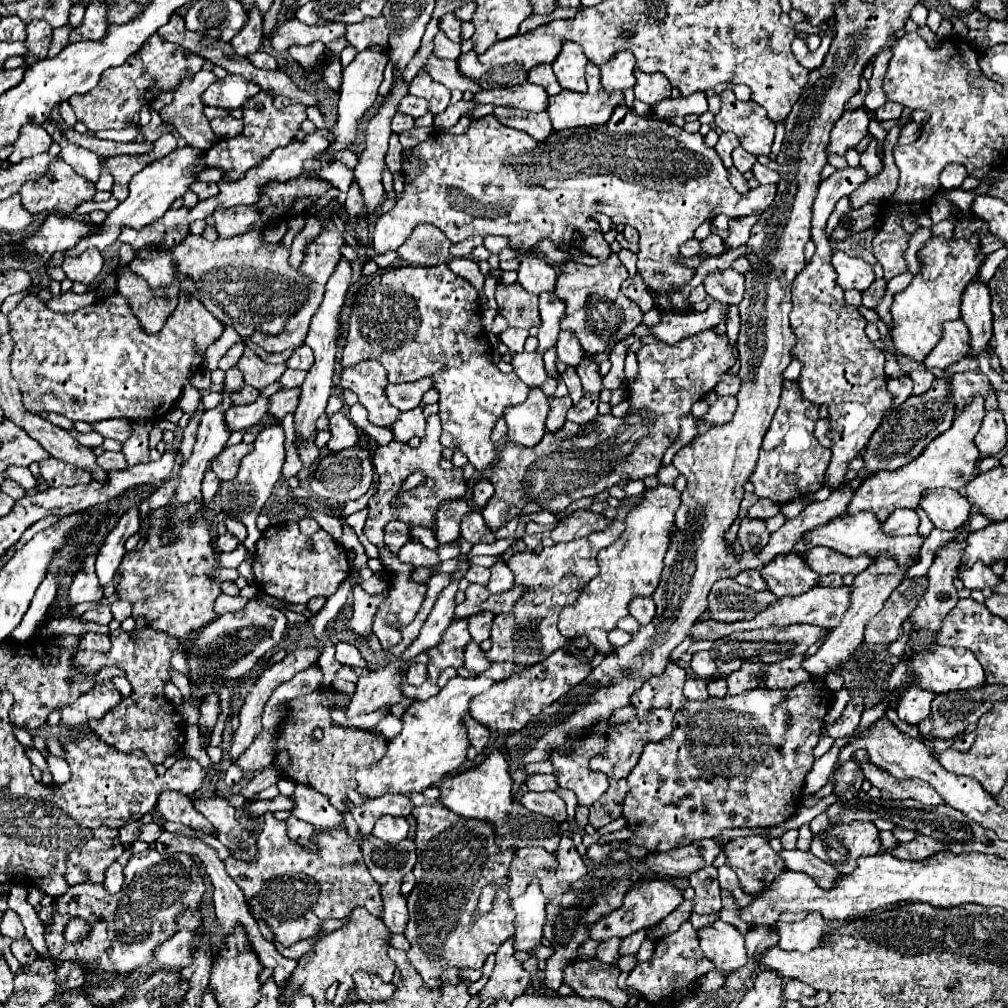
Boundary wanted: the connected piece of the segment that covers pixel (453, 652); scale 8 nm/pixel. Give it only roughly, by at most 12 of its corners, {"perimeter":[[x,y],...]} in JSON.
{"perimeter":[[456,620],[428,654],[428,682],[444,668],[462,668],[472,640]]}

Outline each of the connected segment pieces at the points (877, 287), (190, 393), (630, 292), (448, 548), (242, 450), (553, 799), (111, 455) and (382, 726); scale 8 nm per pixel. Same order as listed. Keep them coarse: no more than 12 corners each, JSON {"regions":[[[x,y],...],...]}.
{"regions":[[[876,280],[862,294],[866,308],[876,308],[884,296],[886,280]],[[190,384],[186,386],[178,406],[192,416],[196,412],[200,392]],[[640,274],[622,282],[622,294],[644,314],[654,308]],[[457,542],[440,546],[436,552],[441,561],[457,557],[460,549]],[[252,444],[226,446],[210,464],[220,480],[238,474]],[[526,792],[528,810],[566,820],[566,804],[556,792]],[[102,452],[98,464],[104,470],[126,468],[122,452]],[[392,714],[382,718],[374,732],[392,740],[402,730],[402,722]]]}

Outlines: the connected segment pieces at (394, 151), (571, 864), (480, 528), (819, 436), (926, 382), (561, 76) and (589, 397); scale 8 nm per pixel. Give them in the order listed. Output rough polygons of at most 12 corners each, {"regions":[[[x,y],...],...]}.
{"regions":[[[392,134],[386,152],[386,166],[392,174],[402,170],[402,146]],[[570,836],[554,856],[558,882],[572,884],[586,874],[586,862]],[[478,512],[462,518],[462,538],[492,544],[496,536]],[[818,420],[814,426],[814,438],[824,448],[830,448],[830,438],[826,428],[830,428],[828,420]],[[912,370],[914,394],[926,392],[934,382],[930,370]],[[562,44],[552,70],[564,90],[586,92],[580,44]],[[584,394],[568,412],[570,422],[588,424],[598,414],[598,394]]]}

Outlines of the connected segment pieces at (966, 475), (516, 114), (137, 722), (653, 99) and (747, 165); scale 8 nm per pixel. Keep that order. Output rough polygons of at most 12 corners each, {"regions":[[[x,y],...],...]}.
{"regions":[[[984,398],[898,472],[878,472],[846,514],[886,520],[928,488],[962,490],[976,474]],[[494,108],[500,124],[524,130],[536,140],[552,132],[546,112]],[[150,626],[110,632],[112,650],[78,652],[78,670],[118,666],[132,685],[90,730],[162,764],[182,718],[164,698],[182,644]],[[636,70],[634,94],[654,106],[670,96],[672,86],[662,74]],[[742,146],[732,152],[736,170],[750,172],[756,156]]]}

